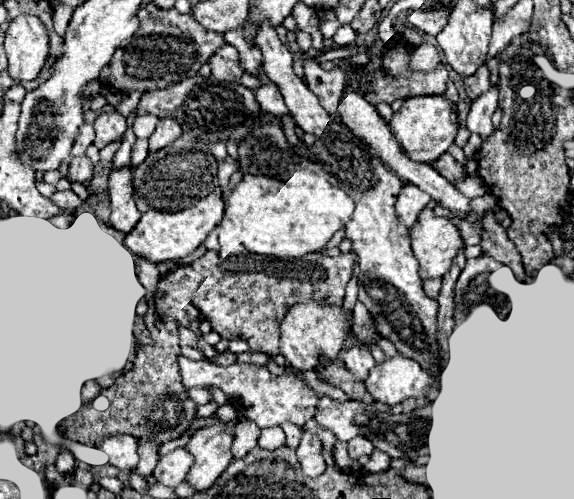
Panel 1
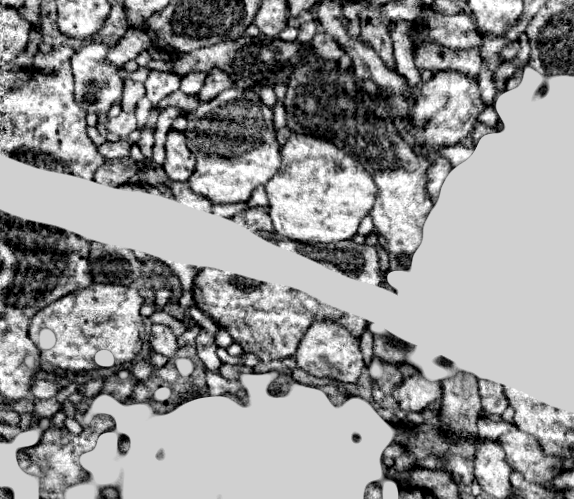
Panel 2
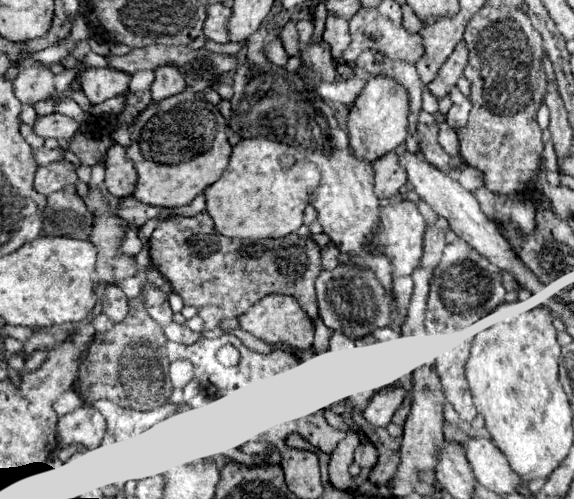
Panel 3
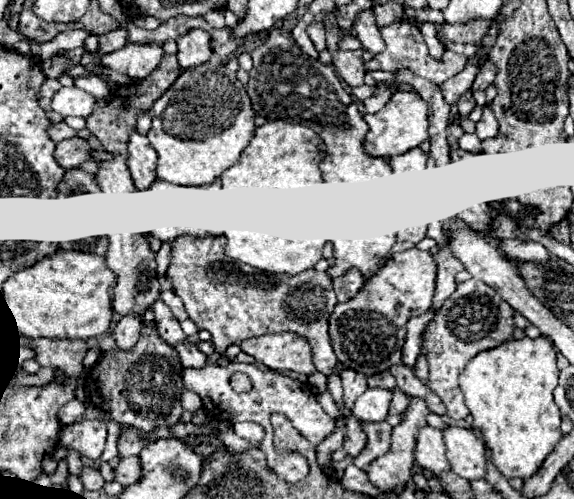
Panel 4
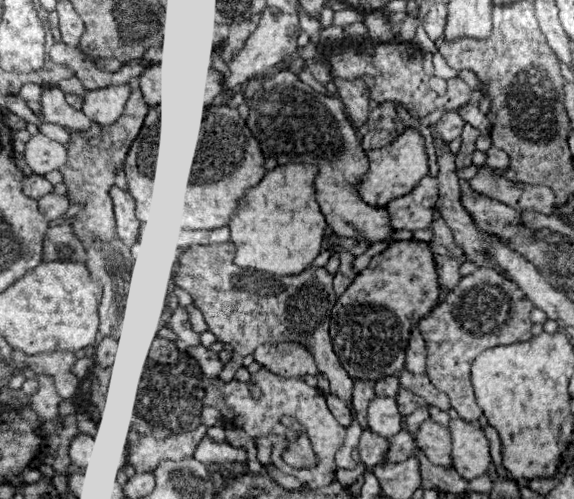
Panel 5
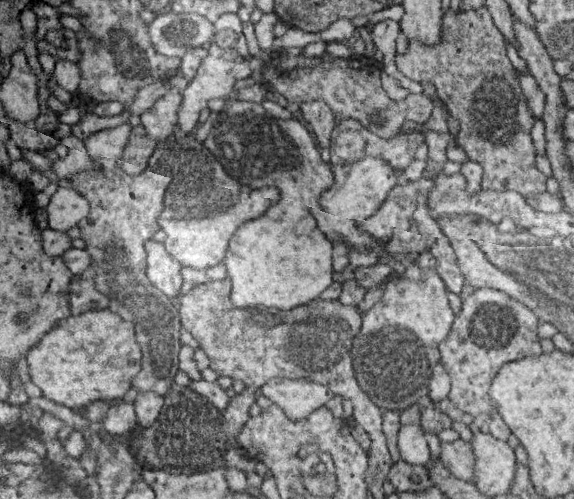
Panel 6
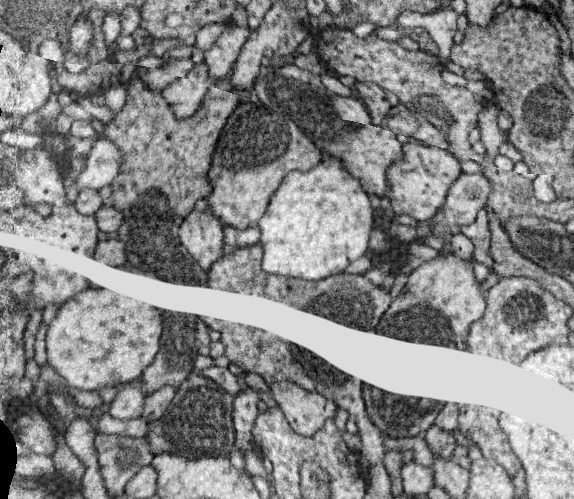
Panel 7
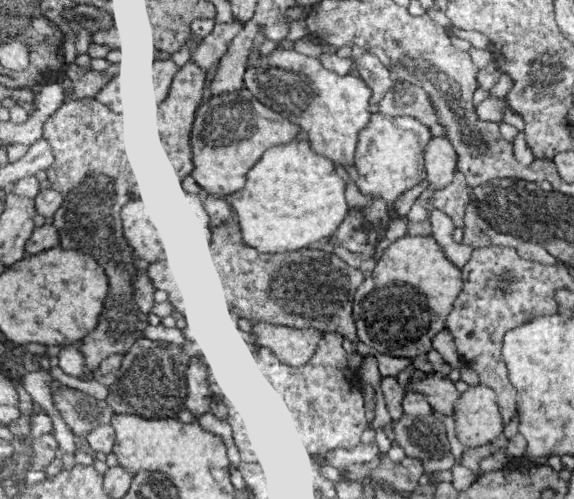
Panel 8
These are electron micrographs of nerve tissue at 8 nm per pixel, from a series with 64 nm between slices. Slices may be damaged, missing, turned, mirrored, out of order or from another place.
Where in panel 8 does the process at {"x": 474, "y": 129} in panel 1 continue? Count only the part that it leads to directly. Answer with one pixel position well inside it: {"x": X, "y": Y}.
{"x": 522, "y": 151}

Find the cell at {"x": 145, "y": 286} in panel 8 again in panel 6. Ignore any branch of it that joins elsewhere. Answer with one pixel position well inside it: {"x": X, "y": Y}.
{"x": 187, "y": 354}

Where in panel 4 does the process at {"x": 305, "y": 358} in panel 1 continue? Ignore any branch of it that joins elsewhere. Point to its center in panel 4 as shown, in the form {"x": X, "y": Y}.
{"x": 285, "y": 351}

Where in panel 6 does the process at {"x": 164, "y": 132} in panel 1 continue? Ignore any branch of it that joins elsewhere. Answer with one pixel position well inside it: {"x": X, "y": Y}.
{"x": 160, "y": 122}

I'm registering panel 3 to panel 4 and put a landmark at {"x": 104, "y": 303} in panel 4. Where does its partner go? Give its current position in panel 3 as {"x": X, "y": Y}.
{"x": 87, "y": 284}

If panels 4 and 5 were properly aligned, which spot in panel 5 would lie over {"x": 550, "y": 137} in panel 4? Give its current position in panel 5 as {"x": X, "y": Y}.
{"x": 556, "y": 162}

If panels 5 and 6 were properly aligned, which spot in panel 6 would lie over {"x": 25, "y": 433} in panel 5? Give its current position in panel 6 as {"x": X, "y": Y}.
{"x": 79, "y": 488}

